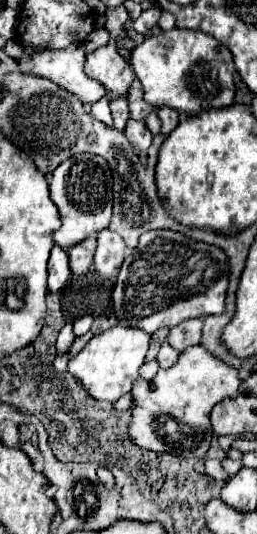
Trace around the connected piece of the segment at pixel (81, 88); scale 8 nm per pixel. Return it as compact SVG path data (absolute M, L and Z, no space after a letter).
M82 43L60 51L44 49L36 51L30 59L20 59L18 69L28 75L50 79L76 95L82 103L96 103L106 95L106 89L84 73L84 57L86 49Z

